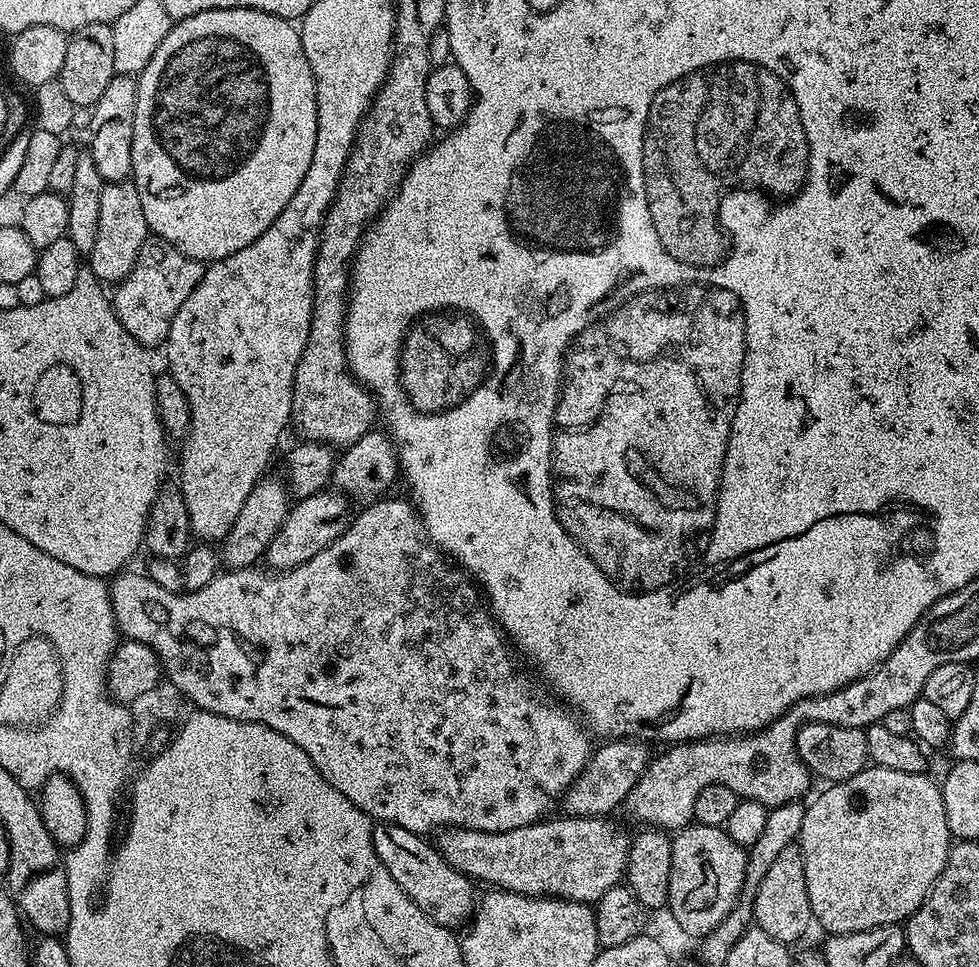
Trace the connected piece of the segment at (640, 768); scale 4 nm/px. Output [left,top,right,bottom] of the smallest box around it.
[563,738,650,817]

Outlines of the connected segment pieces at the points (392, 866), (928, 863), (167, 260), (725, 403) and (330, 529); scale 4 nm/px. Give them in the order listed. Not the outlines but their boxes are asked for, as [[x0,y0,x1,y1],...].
[[372,823,478,930],[798,766,950,934],[111,238,205,350],[552,282,745,594],[263,490,350,572]]

